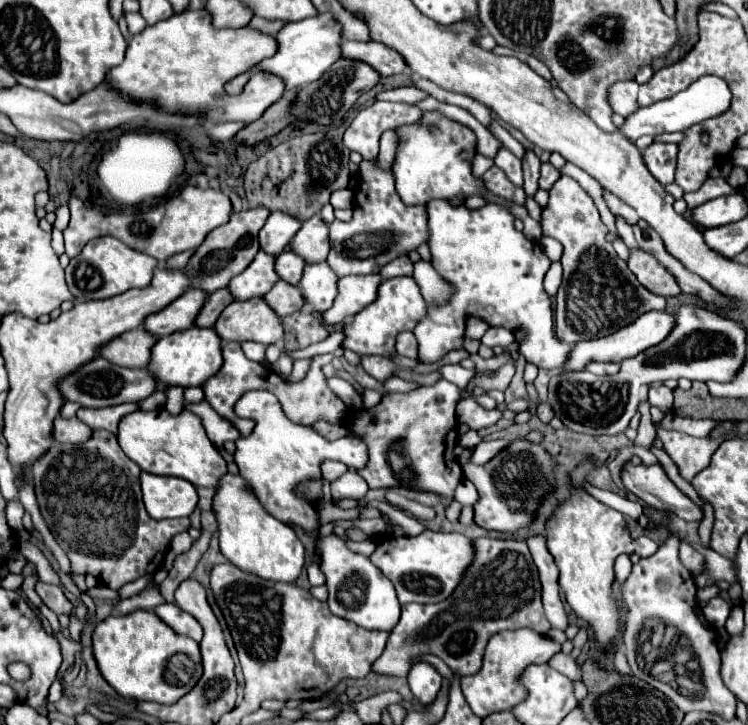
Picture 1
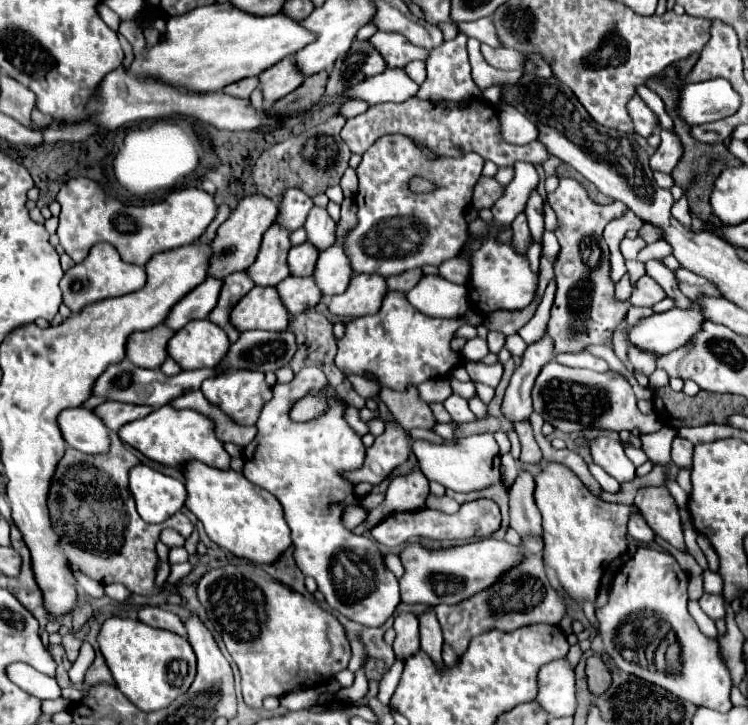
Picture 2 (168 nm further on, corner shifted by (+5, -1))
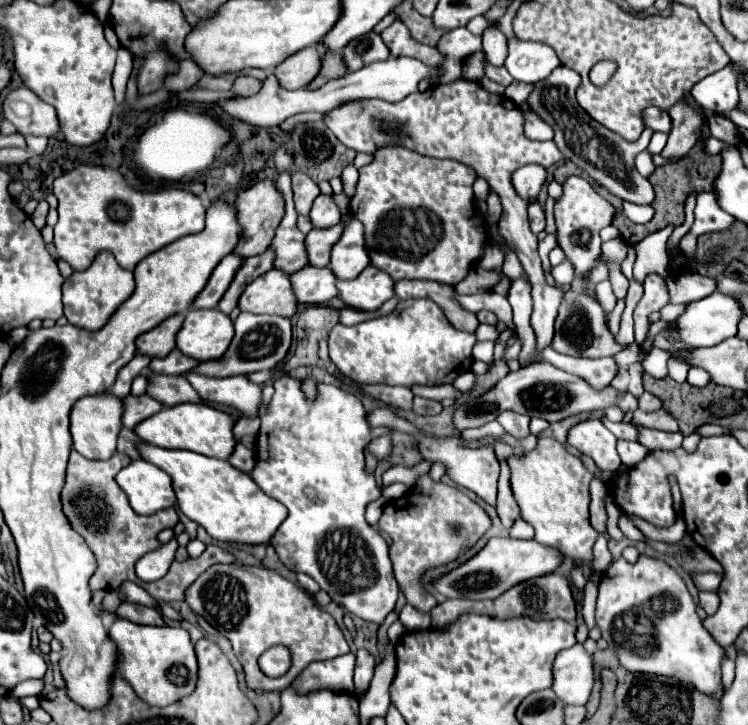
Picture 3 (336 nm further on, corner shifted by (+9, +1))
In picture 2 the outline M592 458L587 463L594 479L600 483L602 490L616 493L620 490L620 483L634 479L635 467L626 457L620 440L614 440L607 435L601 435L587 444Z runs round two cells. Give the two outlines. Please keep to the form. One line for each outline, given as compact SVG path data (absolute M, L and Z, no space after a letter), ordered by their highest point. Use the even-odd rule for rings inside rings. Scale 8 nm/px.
M601 435L589 441L587 447L589 447L592 461L602 466L602 469L617 482L629 482L637 476L634 464L626 457L620 440Z
M590 461L587 465L590 473L594 476L594 479L600 483L602 490L609 493L616 493L620 490L620 483L617 482L615 478L610 477L610 474L607 474L606 470L602 469L602 466L594 463L593 461Z

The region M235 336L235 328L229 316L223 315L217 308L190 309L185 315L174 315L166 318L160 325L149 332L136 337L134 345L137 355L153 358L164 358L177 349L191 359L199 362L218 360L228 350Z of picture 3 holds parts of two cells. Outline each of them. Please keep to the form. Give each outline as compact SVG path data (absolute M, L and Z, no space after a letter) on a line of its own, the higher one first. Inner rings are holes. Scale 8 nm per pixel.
M217 308L190 309L176 333L176 349L199 362L218 360L228 350L235 336L229 316Z
M185 315L170 316L156 328L138 335L134 341L137 355L150 359L164 358L175 350L175 336L183 324L184 317Z

